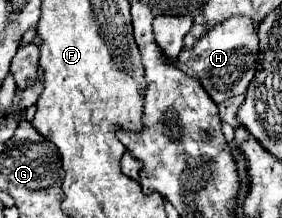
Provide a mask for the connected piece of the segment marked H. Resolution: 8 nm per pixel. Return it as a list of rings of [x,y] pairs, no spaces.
[[[233,16],[225,20],[223,24],[211,28],[193,48],[185,48],[177,62],[183,72],[197,78],[207,94],[213,98],[213,102],[223,102],[227,98],[233,98],[237,94],[245,94],[249,82],[255,76],[257,66],[257,54],[259,54],[259,38],[257,38],[257,26],[253,26],[251,18],[245,16]]]

